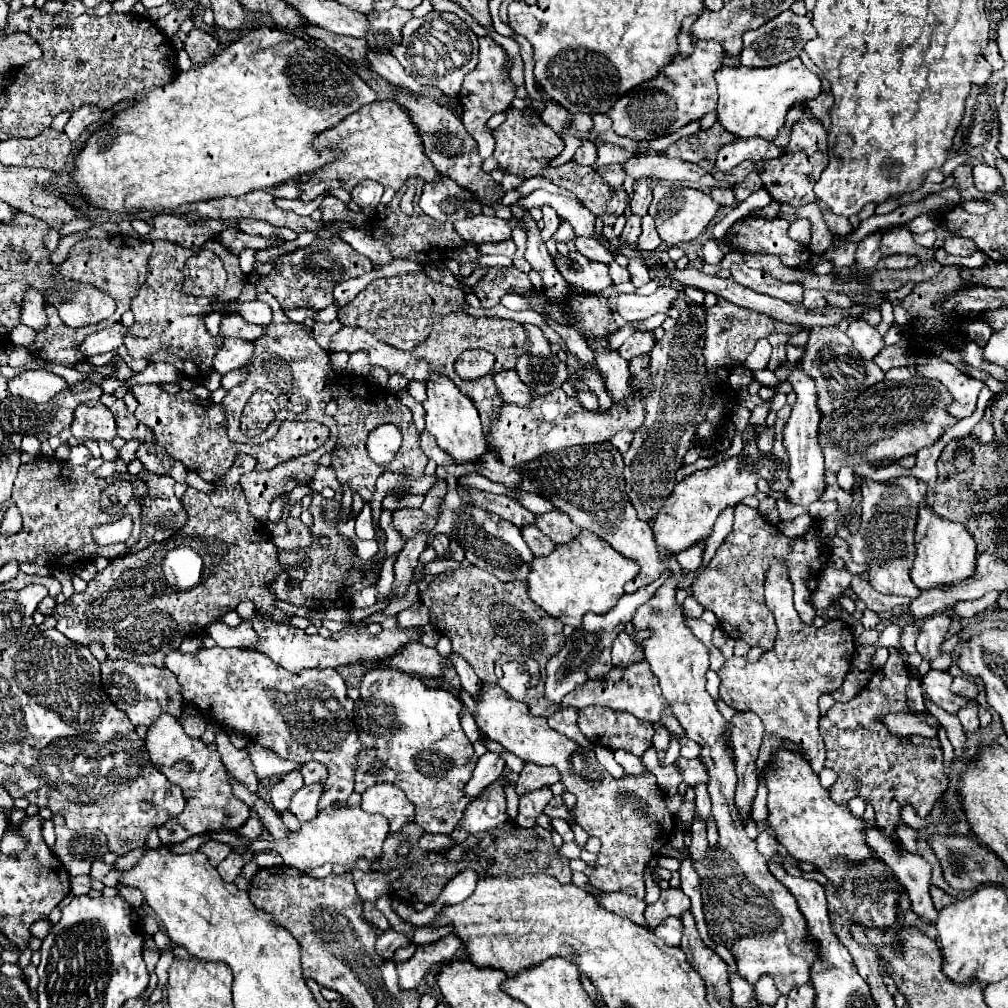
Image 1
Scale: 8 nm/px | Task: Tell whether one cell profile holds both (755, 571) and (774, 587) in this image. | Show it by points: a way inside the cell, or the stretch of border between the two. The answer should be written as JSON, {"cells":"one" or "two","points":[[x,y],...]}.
{"cells":"two","points":[[774,615],[765,602],[764,579],[769,563],[775,558],[783,560],[789,567],[789,578],[794,587],[795,606]]}

